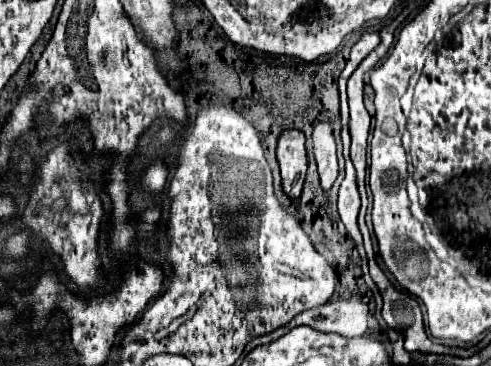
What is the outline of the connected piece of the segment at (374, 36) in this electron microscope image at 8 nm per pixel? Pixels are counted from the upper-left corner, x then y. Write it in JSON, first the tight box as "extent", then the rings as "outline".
{"extent":[338,32,380,106],"outline":[[[366,32],[362,34],[362,38],[352,46],[350,50],[350,56],[348,56],[348,62],[346,62],[346,68],[342,70],[340,74],[340,80],[338,80],[338,86],[340,86],[340,94],[342,94],[342,106],[346,104],[346,82],[350,78],[350,74],[358,68],[358,64],[380,44],[380,34],[378,32]]]}

